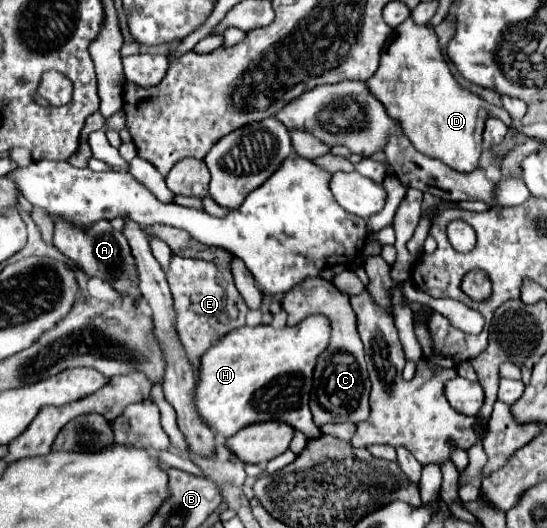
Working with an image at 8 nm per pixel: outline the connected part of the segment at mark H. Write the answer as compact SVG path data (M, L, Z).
M309 315L295 327L285 325L281 329L275 329L271 325L259 325L231 331L201 357L203 363L199 383L195 387L197 411L201 411L205 423L223 437L233 437L239 429L261 421L285 421L305 433L307 439L319 437L321 431L313 423L309 411L309 391L313 385L313 369L317 365L319 355L329 347L329 339L331 323L325 315Z

